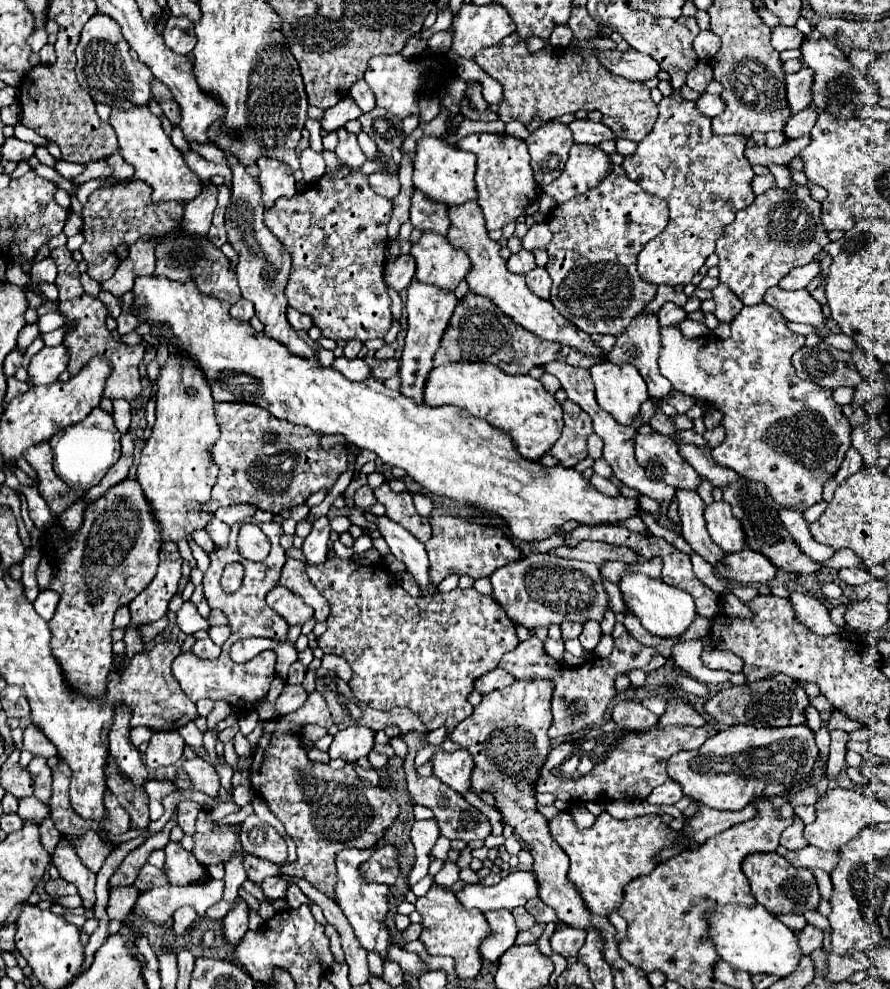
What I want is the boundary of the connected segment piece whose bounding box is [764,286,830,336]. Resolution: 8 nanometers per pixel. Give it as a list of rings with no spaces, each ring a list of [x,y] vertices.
[[[780,286],[768,288],[764,294],[764,304],[776,308],[790,322],[804,322],[818,328],[818,336],[828,336],[830,330],[824,324],[826,318],[822,314],[822,306],[806,292],[806,290],[782,290]]]

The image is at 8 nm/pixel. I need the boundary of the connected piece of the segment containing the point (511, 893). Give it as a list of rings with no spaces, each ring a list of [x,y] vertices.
[[[510,872],[496,886],[464,886],[456,892],[456,898],[466,910],[478,908],[482,912],[488,912],[500,908],[514,910],[518,906],[524,906],[526,900],[534,898],[536,894],[538,882],[532,872]]]

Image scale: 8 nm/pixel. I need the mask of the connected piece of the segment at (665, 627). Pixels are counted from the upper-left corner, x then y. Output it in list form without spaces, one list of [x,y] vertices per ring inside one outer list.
[[[626,572],[622,576],[618,588],[622,592],[622,598],[624,598],[624,604],[628,606],[628,610],[640,620],[640,624],[646,630],[650,630],[656,636],[662,636],[662,638],[680,636],[686,632],[686,628],[696,618],[692,596],[684,590],[664,584],[662,580],[648,578],[646,574],[638,574],[638,572]]]

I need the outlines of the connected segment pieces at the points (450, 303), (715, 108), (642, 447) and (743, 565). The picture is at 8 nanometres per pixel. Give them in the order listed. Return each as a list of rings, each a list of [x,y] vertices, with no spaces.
[[[414,280],[408,288],[408,300],[406,300],[406,314],[408,314],[408,332],[406,332],[406,344],[404,354],[400,362],[400,376],[402,376],[402,394],[410,396],[414,400],[424,398],[424,384],[428,378],[428,372],[432,370],[432,356],[440,346],[442,334],[448,326],[448,320],[456,308],[458,300],[454,292],[440,292],[440,288],[432,288],[430,284],[420,284]]]
[[[702,94],[696,104],[698,104],[698,110],[700,110],[704,116],[710,116],[710,118],[718,116],[718,114],[724,112],[724,108],[726,108],[722,96],[714,96],[714,94]]]
[[[636,432],[634,454],[650,480],[660,480],[674,488],[686,490],[694,490],[700,484],[700,476],[688,462],[684,462],[676,444],[658,432],[648,436]]]
[[[744,548],[744,552],[726,554],[724,560],[716,566],[718,576],[738,584],[766,584],[774,580],[776,572],[776,566],[766,556],[748,548]]]

